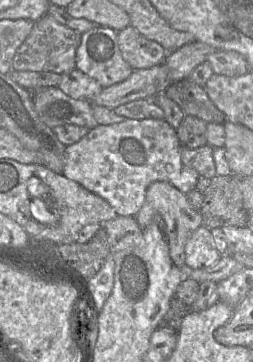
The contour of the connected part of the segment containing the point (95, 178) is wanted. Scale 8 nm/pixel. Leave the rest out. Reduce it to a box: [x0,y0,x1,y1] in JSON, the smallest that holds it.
[62,119,200,217]

